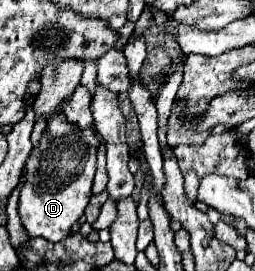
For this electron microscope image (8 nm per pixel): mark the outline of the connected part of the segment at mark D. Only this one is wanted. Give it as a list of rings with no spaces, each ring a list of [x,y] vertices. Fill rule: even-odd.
[[[54,113],[24,165],[24,185],[20,187],[18,215],[28,237],[42,237],[58,243],[70,235],[70,227],[80,219],[92,195],[96,171],[96,151],[100,137],[94,129],[76,129],[64,113]]]

